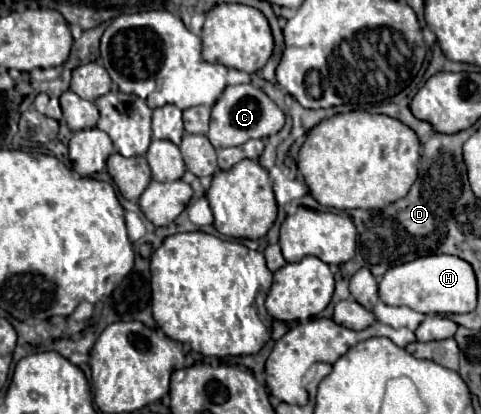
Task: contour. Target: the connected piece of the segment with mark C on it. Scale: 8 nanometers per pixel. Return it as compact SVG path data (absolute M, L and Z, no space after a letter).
M252 84L226 86L224 94L212 106L212 122L208 130L208 140L214 148L240 146L250 138L268 138L284 126L284 112L270 100L260 88Z

